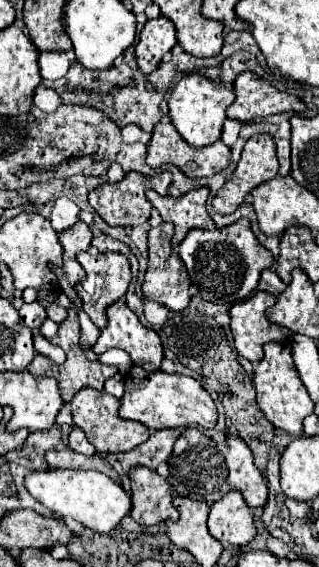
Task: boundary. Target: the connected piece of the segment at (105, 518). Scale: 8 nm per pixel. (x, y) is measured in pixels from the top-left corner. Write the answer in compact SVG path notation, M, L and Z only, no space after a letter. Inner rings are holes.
M36 470L24 478L24 486L30 496L44 504L56 518L74 518L76 522L100 534L108 534L110 530L114 530L132 508L132 500L124 492L124 488L106 474L94 470Z

